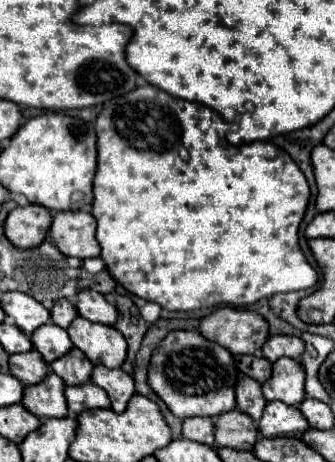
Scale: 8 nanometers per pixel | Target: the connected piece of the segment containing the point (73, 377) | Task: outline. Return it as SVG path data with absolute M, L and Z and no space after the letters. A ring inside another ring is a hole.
M71 348L65 356L61 356L51 364L51 370L57 376L61 376L69 386L79 386L89 382L93 368L95 366L91 364L91 360L87 360L87 356L83 356L83 352L79 352L77 348Z

